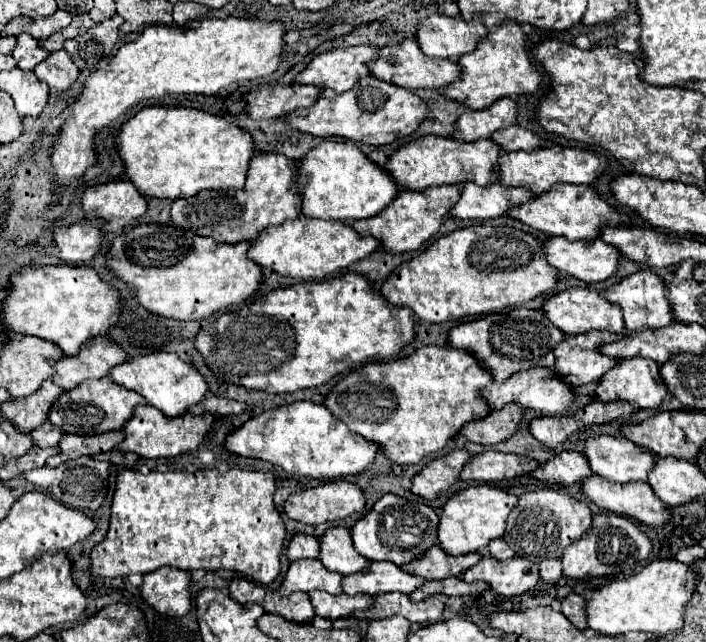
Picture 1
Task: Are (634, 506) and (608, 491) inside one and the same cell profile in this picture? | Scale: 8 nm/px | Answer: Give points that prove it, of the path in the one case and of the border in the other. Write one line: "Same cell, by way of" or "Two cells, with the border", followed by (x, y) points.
Same cell, by way of (621, 498)

